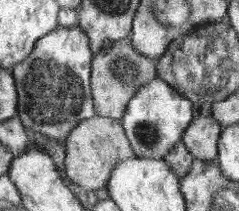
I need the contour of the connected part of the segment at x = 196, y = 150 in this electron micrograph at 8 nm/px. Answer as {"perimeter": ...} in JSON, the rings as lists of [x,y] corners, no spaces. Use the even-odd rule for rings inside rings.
{"perimeter":[[[204,113],[185,131],[183,140],[196,158],[205,162],[219,159],[220,136],[223,126],[212,115]]]}

